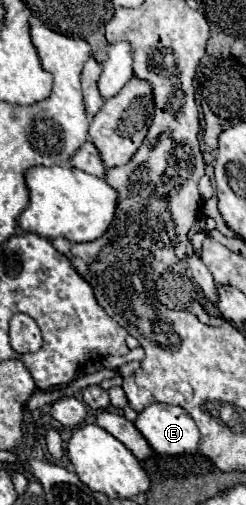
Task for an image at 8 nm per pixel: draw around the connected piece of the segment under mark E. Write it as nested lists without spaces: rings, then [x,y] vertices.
[[[152,404],[138,412],[134,426],[156,454],[192,454],[198,448],[200,432],[180,406]]]

